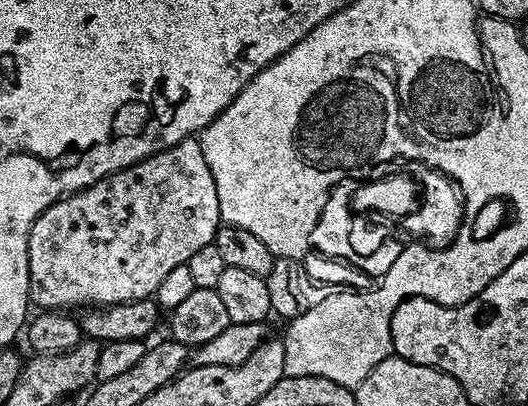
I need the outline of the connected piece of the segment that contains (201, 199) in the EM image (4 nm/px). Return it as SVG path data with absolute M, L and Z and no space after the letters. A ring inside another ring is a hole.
M178 139L171 149L163 153L154 153L135 160L133 165L128 165L116 173L109 173L107 177L101 177L95 185L86 189L79 189L77 193L58 198L49 205L42 214L32 223L26 254L30 256L30 299L35 306L46 311L66 311L69 305L82 305L81 307L105 307L107 305L119 305L125 301L144 301L153 298L158 292L160 282L172 267L185 265L200 247L208 247L214 244L214 236L220 222L224 217L224 210L218 203L218 188L212 179L212 171L208 171L208 163L204 159L201 140Z

